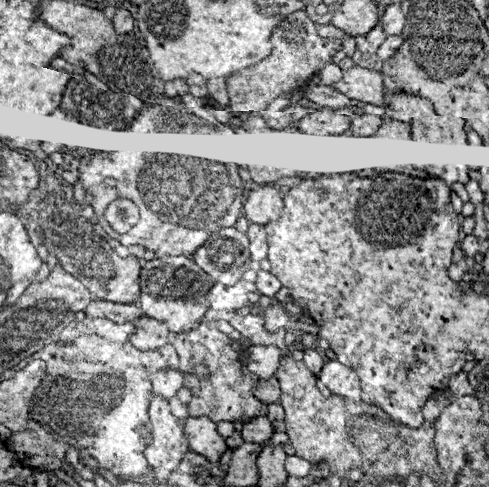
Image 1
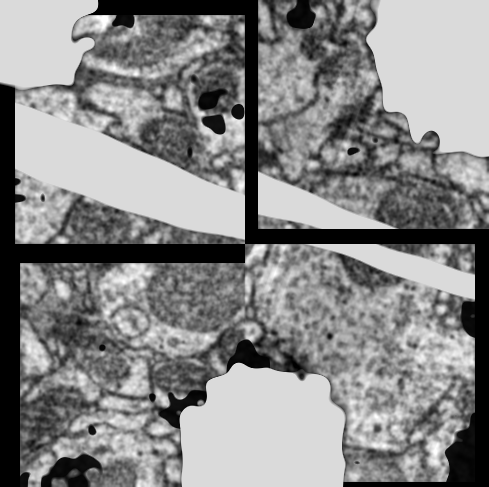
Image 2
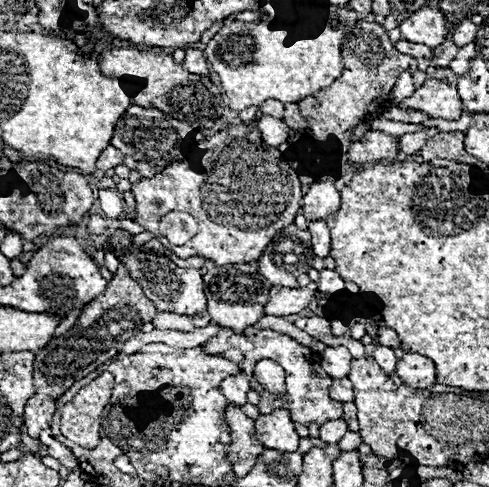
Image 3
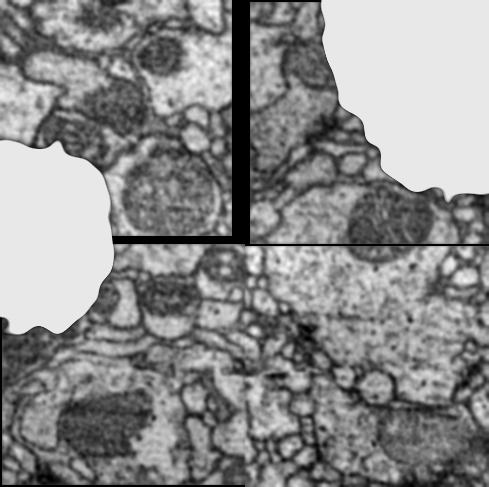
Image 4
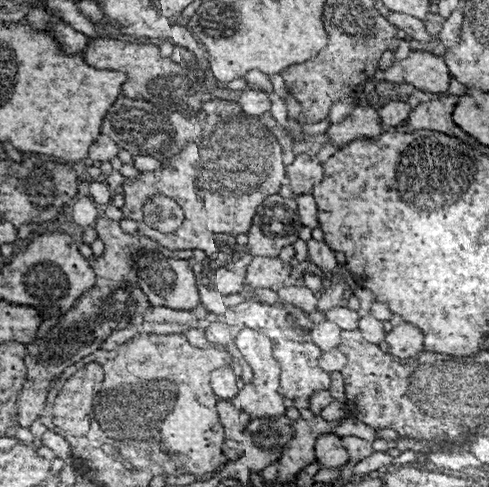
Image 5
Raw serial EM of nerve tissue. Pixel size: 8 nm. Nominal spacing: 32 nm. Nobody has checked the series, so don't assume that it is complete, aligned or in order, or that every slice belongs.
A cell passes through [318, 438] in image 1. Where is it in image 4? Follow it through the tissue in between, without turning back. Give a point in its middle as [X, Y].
[401, 445]

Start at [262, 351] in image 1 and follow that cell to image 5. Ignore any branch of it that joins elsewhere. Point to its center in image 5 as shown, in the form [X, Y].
[327, 336]

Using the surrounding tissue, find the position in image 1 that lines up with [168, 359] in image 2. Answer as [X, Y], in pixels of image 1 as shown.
[157, 258]

